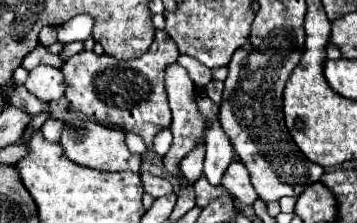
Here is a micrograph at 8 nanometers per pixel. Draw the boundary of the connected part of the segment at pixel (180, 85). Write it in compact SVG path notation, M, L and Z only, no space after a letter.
M170 64L166 68L166 76L164 76L164 82L166 82L166 94L168 94L168 102L170 102L170 110L172 110L172 134L174 134L174 142L168 150L168 154L164 156L164 166L170 174L176 174L178 172L178 164L180 160L198 144L198 142L204 142L204 118L202 114L198 112L198 106L194 102L194 82L190 80L188 72L178 66L178 64Z

